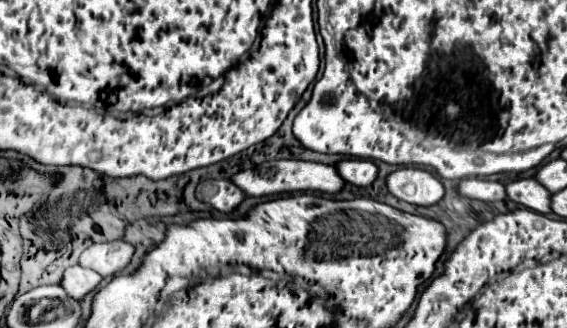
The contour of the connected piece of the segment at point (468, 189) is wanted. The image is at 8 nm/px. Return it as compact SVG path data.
M462 179L456 185L456 193L460 197L484 201L484 203L494 203L494 201L506 199L504 185L498 181L486 181L486 179Z

